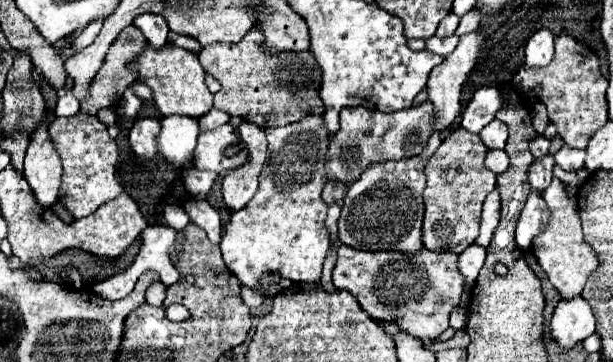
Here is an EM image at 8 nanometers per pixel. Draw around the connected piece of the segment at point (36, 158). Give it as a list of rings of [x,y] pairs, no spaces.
[[[53,114],[45,116],[43,124],[33,134],[23,170],[23,176],[33,190],[33,196],[43,206],[51,206],[57,200],[57,190],[61,184],[61,160],[47,136],[49,120],[53,120]]]

